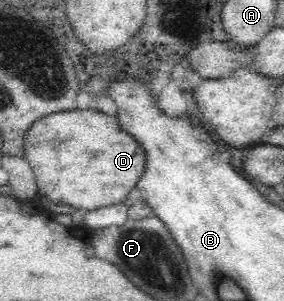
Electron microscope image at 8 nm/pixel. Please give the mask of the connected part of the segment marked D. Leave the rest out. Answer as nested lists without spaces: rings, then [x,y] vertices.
[[[74,109],[38,118],[24,136],[23,157],[33,170],[39,196],[84,212],[124,202],[144,174],[146,163],[145,150],[136,138],[120,128],[118,119],[92,109]]]

